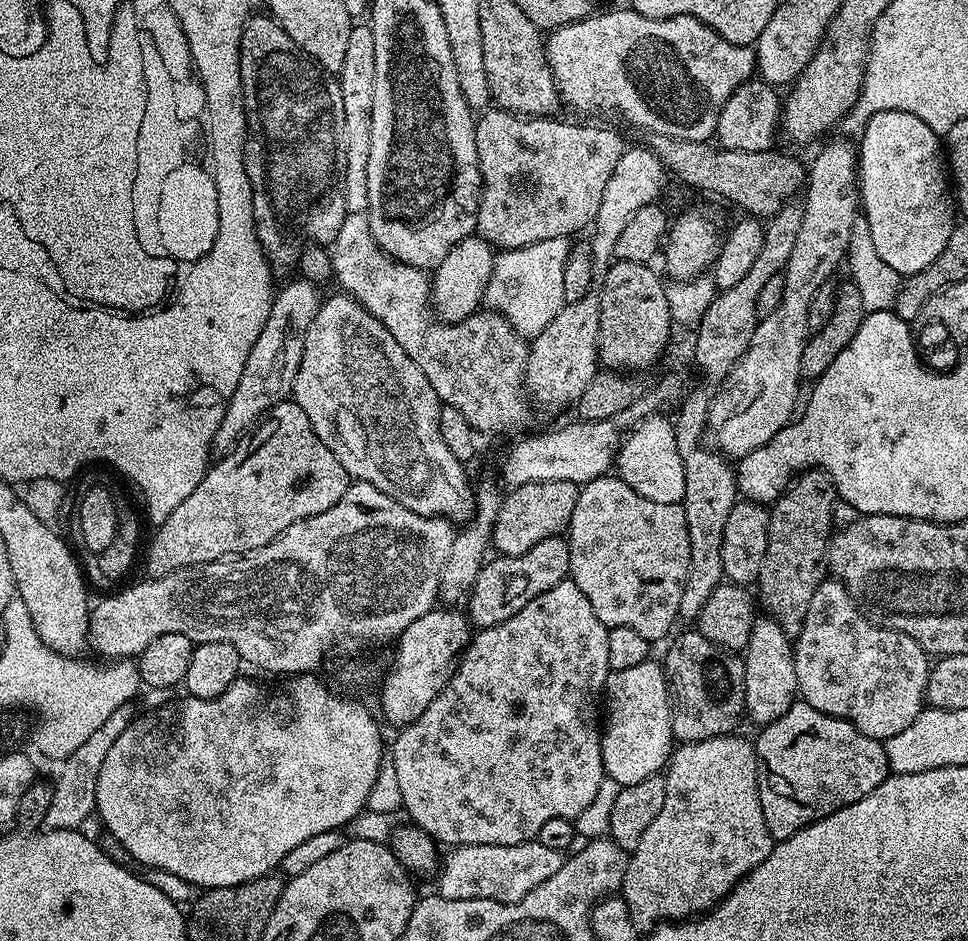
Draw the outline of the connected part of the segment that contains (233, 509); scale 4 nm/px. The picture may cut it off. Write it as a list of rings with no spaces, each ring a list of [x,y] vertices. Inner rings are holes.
[[[292,398],[268,409],[259,423],[236,441],[235,448],[219,459],[194,486],[194,494],[155,529],[156,537],[149,544],[147,541],[149,577],[258,550],[294,522],[330,510],[350,483],[342,462],[314,434],[306,410]]]

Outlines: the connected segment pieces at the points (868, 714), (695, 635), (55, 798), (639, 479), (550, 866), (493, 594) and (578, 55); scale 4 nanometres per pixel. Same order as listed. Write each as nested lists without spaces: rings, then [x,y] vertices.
[[[825,578],[818,590],[814,590],[814,598],[810,598],[810,610],[806,610],[802,630],[794,640],[792,657],[799,699],[814,706],[814,710],[822,710],[822,714],[830,714],[834,718],[850,722],[858,730],[862,730],[862,734],[875,740],[889,740],[891,736],[910,726],[910,722],[914,722],[914,718],[918,718],[918,714],[926,707],[924,691],[930,671],[929,653],[918,646],[914,638],[898,630],[878,626],[868,619],[846,590],[844,583],[838,579]]]
[[[698,630],[684,632],[662,657],[672,697],[672,735],[689,744],[737,731],[736,723],[745,719],[746,674],[744,661],[735,651],[719,648]]]
[[[131,703],[118,706],[118,710],[114,710],[114,714],[110,714],[110,718],[106,718],[106,722],[102,722],[102,726],[98,726],[98,730],[94,730],[94,734],[90,734],[90,738],[86,738],[86,742],[82,742],[82,746],[78,746],[78,750],[74,750],[74,754],[70,754],[59,765],[60,773],[56,776],[56,785],[52,788],[48,809],[44,812],[43,827],[45,829],[79,829],[80,823],[88,815],[91,817],[95,813],[98,770],[102,770],[102,762],[106,762],[106,754],[110,746],[114,746],[118,734],[122,734],[122,730],[126,730],[132,723],[134,719],[132,709]]]
[[[662,416],[644,419],[621,443],[616,468],[622,480],[651,501],[670,505],[680,504],[684,499],[685,471],[678,452],[675,425],[669,419]]]
[[[536,838],[527,840],[525,844],[511,844],[510,846],[498,846],[497,844],[466,844],[456,846],[452,852],[439,865],[440,874],[439,895],[446,898],[461,900],[497,900],[503,904],[513,904],[534,886],[542,886],[546,878],[558,874],[562,870],[566,856],[563,851],[550,849],[539,844]]]
[[[560,534],[538,542],[538,546],[526,550],[526,554],[497,555],[495,559],[489,559],[485,563],[466,600],[466,615],[477,629],[506,622],[506,618],[518,614],[518,610],[522,610],[526,602],[538,598],[538,594],[558,586],[558,582],[567,580],[570,576],[568,541]]]
[[[631,10],[599,12],[572,24],[563,24],[547,37],[548,65],[556,79],[561,101],[580,112],[624,108],[629,122],[648,132],[672,136],[676,140],[707,141],[716,131],[718,114],[722,106],[726,106],[726,98],[730,98],[740,84],[753,79],[755,51],[749,45],[728,42],[710,25],[693,16],[671,16],[659,20]]]

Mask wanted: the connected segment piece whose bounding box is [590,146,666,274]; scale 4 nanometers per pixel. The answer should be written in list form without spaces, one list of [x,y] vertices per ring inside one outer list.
[[[625,147],[622,158],[618,158],[618,166],[614,166],[614,174],[610,174],[610,182],[606,182],[606,191],[602,193],[598,214],[590,225],[594,270],[598,274],[607,272],[608,267],[614,263],[614,246],[618,244],[618,237],[626,227],[626,222],[630,222],[630,214],[634,210],[642,210],[642,206],[655,204],[661,199],[660,191],[664,188],[664,176],[666,177],[664,163],[652,153],[651,148]]]

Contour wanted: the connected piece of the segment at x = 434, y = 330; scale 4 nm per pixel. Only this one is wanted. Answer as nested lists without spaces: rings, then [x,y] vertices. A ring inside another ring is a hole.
[[[349,212],[338,230],[336,239],[330,245],[332,274],[335,283],[340,283],[345,293],[352,296],[370,314],[381,320],[390,330],[394,342],[406,350],[406,354],[426,374],[426,382],[434,386],[441,405],[459,410],[477,433],[512,432],[528,420],[529,397],[526,395],[525,368],[529,353],[529,341],[514,330],[505,316],[491,310],[480,310],[453,324],[439,319],[432,306],[432,281],[423,268],[415,268],[394,259],[378,246],[370,230],[367,215]]]

